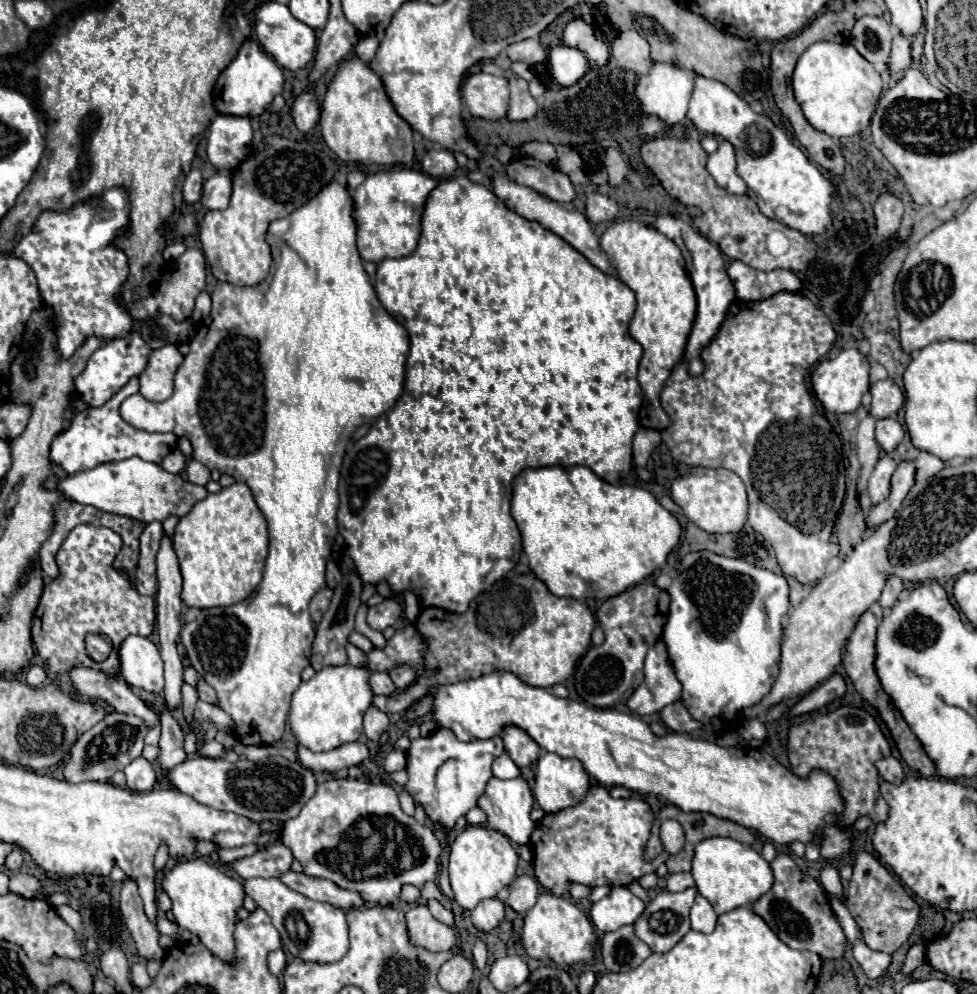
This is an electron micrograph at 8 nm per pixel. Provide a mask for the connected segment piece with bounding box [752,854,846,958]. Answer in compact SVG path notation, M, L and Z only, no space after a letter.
M778 854L770 868L774 874L774 884L770 892L762 894L752 904L752 912L758 914L790 948L816 952L820 958L842 958L846 950L846 936L832 914L824 888L814 878L806 876L788 854Z

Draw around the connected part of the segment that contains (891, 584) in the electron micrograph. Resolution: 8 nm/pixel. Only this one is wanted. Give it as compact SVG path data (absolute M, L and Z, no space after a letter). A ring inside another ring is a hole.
M888 576L886 586L884 586L884 590L882 590L882 596L880 596L880 600L878 600L880 606L882 606L882 608L892 608L902 590L904 590L904 582L902 582L898 576Z

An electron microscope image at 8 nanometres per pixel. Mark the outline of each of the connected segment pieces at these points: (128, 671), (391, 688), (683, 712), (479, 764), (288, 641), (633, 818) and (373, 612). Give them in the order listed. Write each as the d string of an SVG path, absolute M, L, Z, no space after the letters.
M128 636L120 646L120 674L122 678L148 692L162 694L164 672L158 648L142 636Z
M374 672L370 678L370 686L372 686L374 694L382 694L382 696L392 696L398 692L398 688L390 680L390 676L384 672Z
M674 702L674 704L668 704L666 708L662 708L660 720L664 722L666 728L670 728L674 732L690 734L690 732L696 732L696 730L704 730L702 722L696 722L680 702Z
M438 728L428 738L412 740L410 750L406 752L406 770L410 780L404 790L410 792L412 798L424 806L432 822L440 822L442 826L452 828L460 816L476 806L476 798L484 792L486 782L492 776L490 766L494 758L502 752L504 744L500 736L462 742L448 728Z
M332 180L326 184L310 202L306 202L302 208L294 210L290 216L274 220L268 228L266 242L270 246L272 253L272 265L270 276L258 286L234 286L228 282L218 282L211 294L212 311L209 317L202 320L196 330L192 342L190 342L190 352L186 354L182 366L178 368L174 376L174 394L164 400L164 402L150 402L140 394L128 396L122 406L120 406L120 416L134 428L144 430L144 432L172 432L178 438L188 438L192 444L192 458L208 466L210 470L220 470L224 474L232 474L236 482L248 484L248 488L254 494L254 500L262 512L262 516L268 522L268 538L270 538L270 552L266 558L266 568L264 568L264 578L258 584L258 588L246 598L246 602L228 606L228 608L210 608L210 610L200 610L196 620L186 624L180 632L180 640L186 646L188 658L194 664L196 672L216 690L218 694L218 706L232 716L236 722L236 736L244 746L268 746L274 744L276 740L282 738L284 726L286 726L286 716L290 710L290 698L300 686L300 674L304 666L310 660L310 650L314 642L314 622L310 620L308 604L312 596L324 586L324 568L326 562L330 560L340 560L342 558L342 547L335 543L338 534L338 522L336 522L336 512L338 512L338 478L340 478L340 466L342 466L342 456L346 450L348 440L352 438L354 430L360 424L368 424L370 420L382 416L388 412L398 396L402 394L404 388L404 370L406 370L406 358L408 358L408 348L410 340L406 336L406 328L398 324L380 304L368 274L362 266L362 258L356 248L356 222L352 218L354 212L354 202L352 196L346 188L346 184L340 184Z
M596 784L588 790L586 798L574 806L562 808L558 812L546 814L532 834L534 846L534 876L536 880L556 896L570 898L570 884L586 884L586 886L628 886L640 880L644 874L656 872L658 862L646 862L644 850L650 838L654 822L652 808L640 798L612 798L608 788Z
M386 598L384 602L368 608L368 624L380 632L388 626L398 624L402 616L404 616L404 606L396 598Z

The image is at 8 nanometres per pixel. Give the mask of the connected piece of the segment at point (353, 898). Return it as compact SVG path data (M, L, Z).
M288 870L280 876L280 880L308 896L310 900L320 900L320 902L328 902L332 906L338 906L338 908L344 908L344 910L350 910L350 908L362 908L366 904L366 900L358 894L358 892L352 892L352 890L344 890L340 886L336 886L334 882L330 880L322 880L322 878L314 878L314 876L306 876L304 872L294 872L294 870Z

